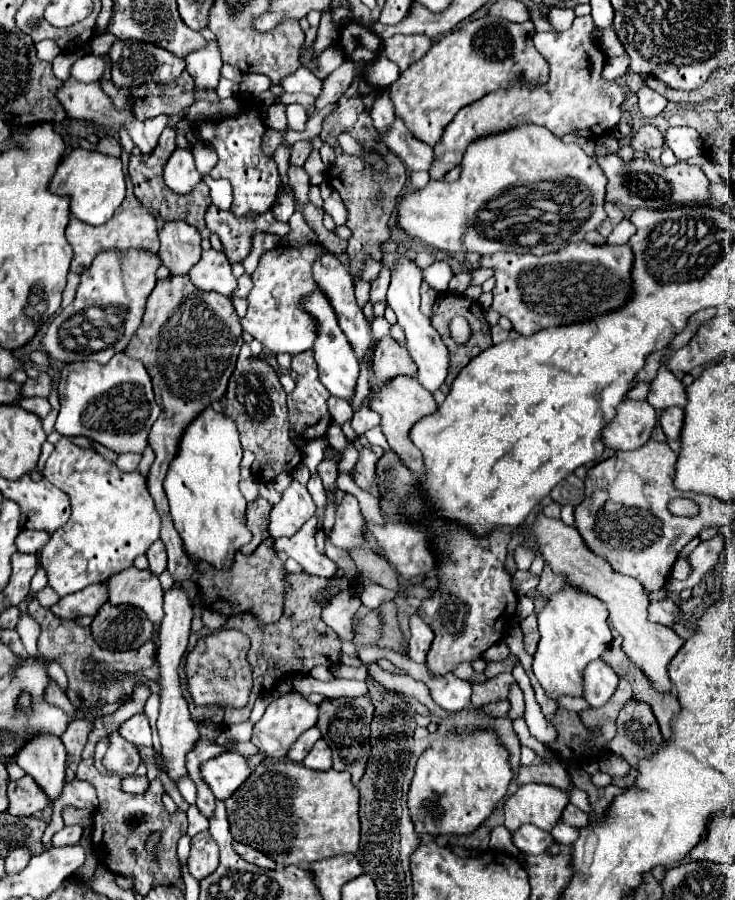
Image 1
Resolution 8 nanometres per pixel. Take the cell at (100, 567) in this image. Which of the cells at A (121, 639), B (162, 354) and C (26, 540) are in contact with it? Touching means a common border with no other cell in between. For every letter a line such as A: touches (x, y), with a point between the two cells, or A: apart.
A: apart
B: touches (155, 507)
C: touches (46, 543)

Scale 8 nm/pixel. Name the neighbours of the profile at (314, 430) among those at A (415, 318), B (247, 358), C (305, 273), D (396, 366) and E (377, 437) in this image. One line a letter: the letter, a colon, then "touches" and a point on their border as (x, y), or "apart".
A: apart
B: touches (288, 410)
C: touches (302, 351)
D: apart
E: apart

